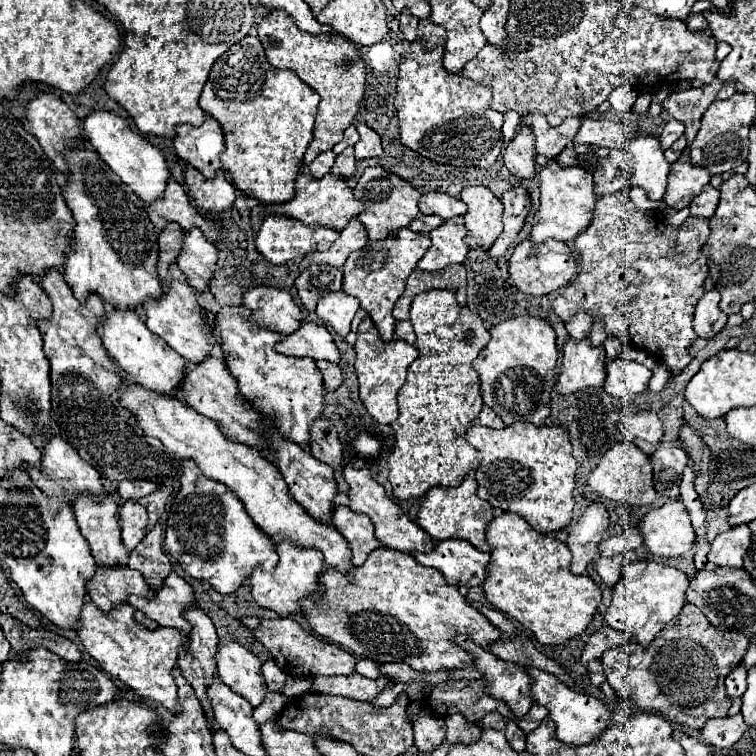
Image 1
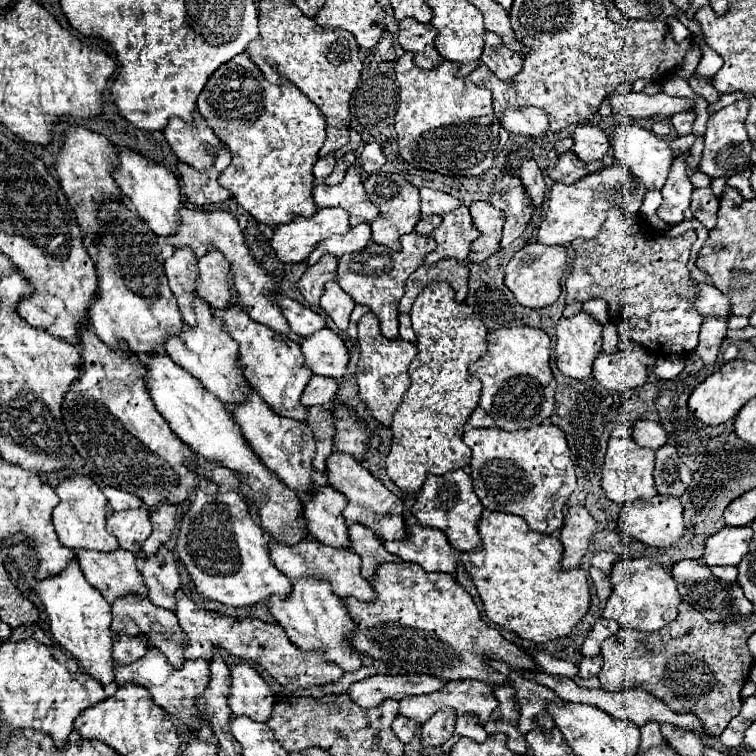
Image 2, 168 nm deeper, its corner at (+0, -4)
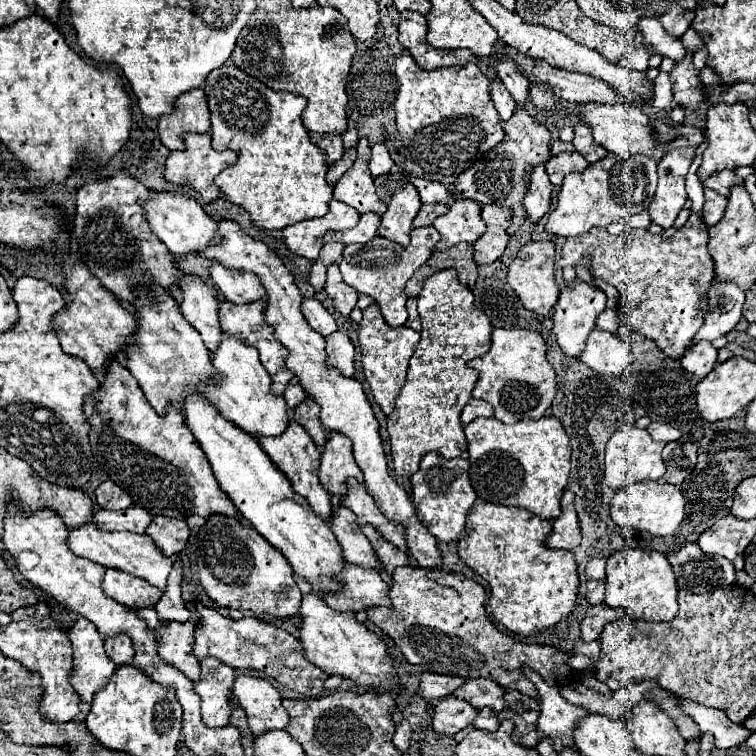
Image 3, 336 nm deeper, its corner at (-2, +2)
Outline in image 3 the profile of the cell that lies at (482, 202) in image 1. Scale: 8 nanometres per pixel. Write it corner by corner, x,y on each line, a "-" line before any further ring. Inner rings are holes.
483,204
481,218
487,224
487,232
473,246
473,260
477,264
491,264
503,254
509,242
507,228
511,224
511,210
499,204

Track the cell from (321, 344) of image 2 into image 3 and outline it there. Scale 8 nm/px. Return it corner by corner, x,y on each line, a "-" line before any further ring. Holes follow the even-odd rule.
333,332
327,336
327,354
329,354
329,364
337,366
341,374
353,376
353,356
355,348
351,338
345,332

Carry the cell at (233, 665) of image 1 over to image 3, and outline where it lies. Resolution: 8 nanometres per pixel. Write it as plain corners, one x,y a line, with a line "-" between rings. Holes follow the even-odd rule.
239,674
233,684
233,698
243,706
255,736
265,730
283,730
289,722
277,688
265,678

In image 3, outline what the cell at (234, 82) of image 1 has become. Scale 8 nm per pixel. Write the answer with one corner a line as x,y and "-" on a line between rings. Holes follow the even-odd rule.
233,62
213,70
203,86
211,110
211,138
215,150
235,150
237,152
237,164
225,168
217,178
215,184
219,190
233,202
243,206
257,228
267,230
281,230
285,226
291,226
295,222
307,220
307,218
319,218
327,214
327,204
333,198
331,186
325,182
325,156
321,154
321,148
315,146
309,138
309,132
303,126
301,114
307,106
307,100
301,96
295,96
291,92
275,92
267,86
261,86
261,82
249,74
245,74
241,68
237,68

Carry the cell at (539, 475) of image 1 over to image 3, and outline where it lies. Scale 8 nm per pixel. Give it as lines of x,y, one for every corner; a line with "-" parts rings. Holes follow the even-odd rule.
555,416
503,424
497,418
477,418
465,428
469,452
469,478
479,498
503,506
527,508
539,518
561,516
559,500
569,478
571,442

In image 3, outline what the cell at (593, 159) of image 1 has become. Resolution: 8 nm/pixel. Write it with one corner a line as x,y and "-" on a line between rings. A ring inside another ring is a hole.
561,152
557,156
551,156
545,170
549,174
549,180
555,186
561,186
561,182
565,180
565,176
573,174
573,172
583,172
589,166
589,162
585,158
581,158
581,154
573,152

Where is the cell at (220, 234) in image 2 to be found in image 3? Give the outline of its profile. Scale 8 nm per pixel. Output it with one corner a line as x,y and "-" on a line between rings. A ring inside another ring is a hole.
221,220
217,222
217,232
221,240
213,246
205,246
199,256
205,256
209,260
217,260
225,268
231,270
243,270
243,272
253,272
263,288
267,290
267,308
265,308
265,320
273,328
273,334
279,342
285,342
289,348
289,358
287,358
287,368
299,378
301,384
305,384
305,390
309,390
309,396
313,396
319,406
321,406
321,422
325,430
329,432
341,432
353,442
353,456
357,466
363,470
365,476
365,486
369,494
377,500
381,506
381,512
393,520
401,522
405,526
405,538
411,550
411,556
417,560
421,568
439,568
441,566
441,554
437,550
435,538
425,530
421,520
417,518
413,504
407,496
407,492
391,478
387,470
387,458
383,450
383,442
379,436
379,422
373,414
373,408
363,392
363,386
357,380
345,378
337,368
327,364
327,352
325,352
325,338
317,334
311,326
307,326
299,306
301,306
301,294
293,282
293,276
289,270
283,266
283,262
259,240
253,240
247,236
241,226
233,220

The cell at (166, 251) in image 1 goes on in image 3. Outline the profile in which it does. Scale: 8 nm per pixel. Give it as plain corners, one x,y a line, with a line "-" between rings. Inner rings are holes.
183,274
179,278
179,290
183,296
181,312
201,334
205,346
209,350
215,350
217,340
221,340
221,326
217,320
219,296
215,288
205,284
199,276

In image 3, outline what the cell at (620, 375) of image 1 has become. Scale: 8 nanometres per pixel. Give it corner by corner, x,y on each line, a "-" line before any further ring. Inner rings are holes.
595,328
587,338
587,346
581,354
581,360
595,372
607,376
621,376
623,370
635,362
635,354
629,344
625,344
617,334

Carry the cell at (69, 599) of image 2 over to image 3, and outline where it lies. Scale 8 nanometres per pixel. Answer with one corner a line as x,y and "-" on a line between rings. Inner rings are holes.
77,618
67,628
67,636
73,646
73,678
81,702
91,702
95,692
101,690
115,672
115,662
105,654
103,638
87,618

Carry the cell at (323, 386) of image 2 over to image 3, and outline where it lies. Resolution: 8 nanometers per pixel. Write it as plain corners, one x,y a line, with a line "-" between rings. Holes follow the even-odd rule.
293,378
285,390
285,402
287,402
287,408
297,408
303,400
307,398
307,392
305,388
299,384
297,378

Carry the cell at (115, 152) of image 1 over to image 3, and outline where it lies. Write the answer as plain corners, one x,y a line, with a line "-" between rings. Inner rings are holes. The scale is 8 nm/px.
151,190
149,200
139,200
141,206
147,212
147,220
151,224
151,230
155,236
169,248
171,254
183,256
191,252
199,252
201,248
219,242
217,224
211,216
203,212
203,208
197,204
195,198
191,198
185,192
167,192
167,190

